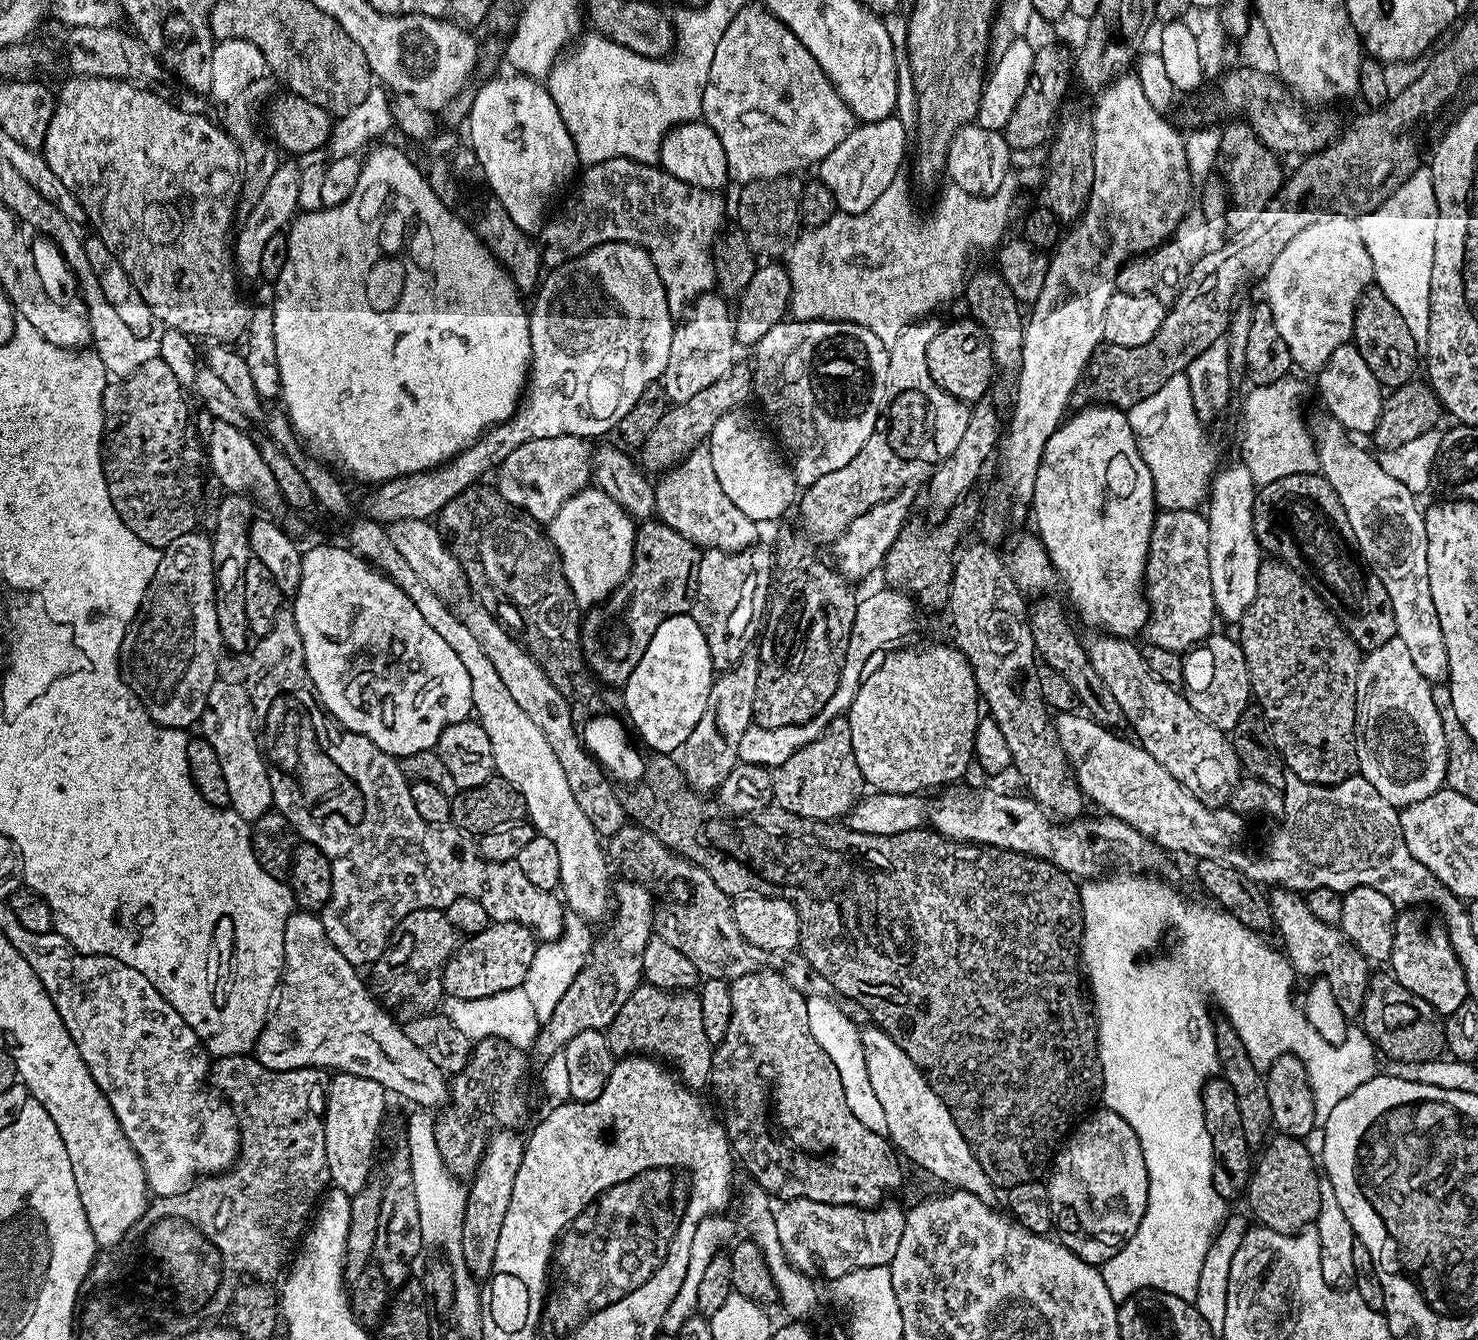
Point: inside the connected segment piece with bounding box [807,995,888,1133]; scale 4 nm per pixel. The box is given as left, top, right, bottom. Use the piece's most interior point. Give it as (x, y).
(845, 1047)

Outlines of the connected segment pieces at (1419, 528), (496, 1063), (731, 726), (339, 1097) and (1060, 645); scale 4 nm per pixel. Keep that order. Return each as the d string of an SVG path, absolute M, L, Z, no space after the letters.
M1319 410L1312 417L1307 417L1306 424L1314 433L1318 471L1328 479L1330 486L1334 486L1334 494L1338 494L1342 510L1346 510L1346 518L1350 518L1350 530L1354 530L1356 545L1360 548L1360 556L1365 565L1380 579L1382 586L1386 586L1386 594L1390 594L1390 606L1394 606L1398 639L1406 642L1406 650L1410 650L1414 666L1418 666L1418 674L1425 676L1429 682L1443 681L1448 674L1446 642L1442 638L1438 610L1434 610L1434 598L1430 594L1426 526L1421 505L1416 505L1417 497L1409 488L1402 486L1398 478L1390 475L1379 459L1376 461L1366 449L1352 444L1353 437L1349 431L1328 411Z
M486 1038L475 1041L472 1057L461 1072L450 1080L450 1102L435 1117L436 1152L442 1154L445 1168L457 1178L468 1178L475 1173L482 1154L493 1132L502 1128L519 1129L528 1116L528 1056L519 1044L511 1044L502 1038Z
M749 652L730 671L719 675L712 684L708 708L680 749L680 765L687 782L701 794L715 793L730 771L740 763L742 735L753 725L754 693L757 690L759 655Z
M337 1071L326 1088L324 1137L330 1181L347 1196L355 1196L370 1182L372 1159L376 1156L376 1135L384 1120L386 1089L370 1078Z
M1056 598L1037 599L1031 605L1028 614L1028 625L1034 634L1034 646L1039 659L1058 674L1062 674L1062 678L1066 678L1066 682L1070 682L1070 686L1074 686L1074 694L1087 715L1105 726L1116 726L1116 723L1124 720L1124 715L1118 702L1114 702L1114 694L1110 694L1106 682L1102 682L1102 678L1098 678L1082 644L1080 648L1071 626L1068 625L1067 618L1064 617L1063 606L1052 599Z

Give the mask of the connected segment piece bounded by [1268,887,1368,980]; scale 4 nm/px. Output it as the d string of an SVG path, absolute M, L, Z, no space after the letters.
M1273 887L1268 894L1268 904L1271 910L1272 923L1276 932L1279 932L1280 938L1284 944L1284 954L1288 963L1293 968L1295 975L1304 976L1306 980L1319 977L1329 977L1334 975L1335 970L1348 970L1350 973L1362 974L1368 967L1364 956L1357 951L1356 947L1342 937L1339 927L1319 921L1310 913L1307 899L1298 892L1290 889Z

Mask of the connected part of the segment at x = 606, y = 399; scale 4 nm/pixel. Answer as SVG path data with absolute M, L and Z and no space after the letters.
M599 244L586 255L551 269L543 277L534 299L528 313L532 362L515 414L503 424L488 429L469 448L437 468L383 481L368 500L372 511L369 513L375 519L381 522L431 521L459 492L484 478L495 464L496 467L503 465L504 459L526 442L559 436L593 438L606 435L611 428L612 431L619 429L622 418L626 418L634 402L638 402L642 390L663 377L666 358L670 358L674 317L668 309L662 278L658 278L658 270L645 248L636 244Z

